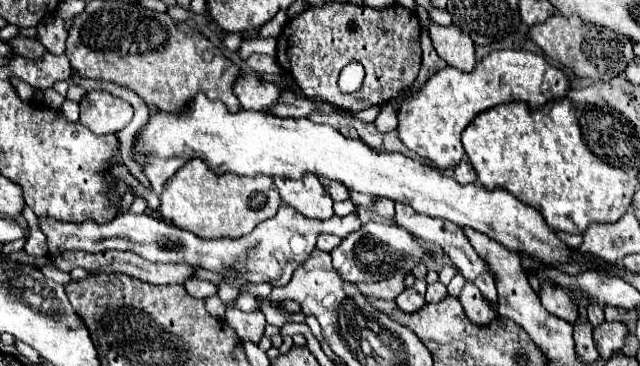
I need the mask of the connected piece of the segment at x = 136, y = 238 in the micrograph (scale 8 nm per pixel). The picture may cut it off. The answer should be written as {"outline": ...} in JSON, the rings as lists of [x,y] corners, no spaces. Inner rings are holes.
{"outline":[[[281,205],[277,215],[267,219],[265,223],[259,223],[249,235],[243,235],[239,239],[215,239],[215,241],[203,241],[195,237],[189,231],[181,231],[171,223],[165,223],[163,219],[151,217],[151,215],[117,215],[109,223],[95,223],[85,221],[81,225],[73,225],[55,217],[39,217],[39,229],[47,237],[47,245],[61,249],[67,245],[67,249],[81,249],[87,253],[99,253],[107,249],[117,251],[131,251],[139,257],[145,257],[147,261],[157,263],[173,263],[173,261],[185,261],[185,265],[201,267],[207,271],[215,271],[223,277],[245,277],[249,283],[269,283],[275,287],[285,287],[289,279],[293,277],[295,269],[301,267],[311,251],[315,249],[317,237],[321,233],[331,233],[341,239],[345,239],[353,229],[359,229],[363,223],[357,213],[351,213],[347,217],[333,215],[327,221],[311,221],[305,219],[299,211],[295,211],[289,205]]]}

